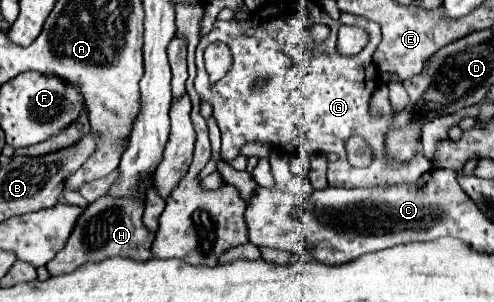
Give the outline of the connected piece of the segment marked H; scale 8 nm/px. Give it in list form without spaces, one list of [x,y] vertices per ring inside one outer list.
[[[134,196],[98,198],[96,202],[88,204],[88,208],[76,220],[76,226],[74,226],[66,246],[46,264],[50,276],[74,272],[76,268],[80,268],[86,262],[102,262],[112,256],[122,256],[122,258],[130,258],[136,262],[148,260],[154,234],[150,234],[142,224],[144,206],[146,206],[146,202],[134,200]]]

